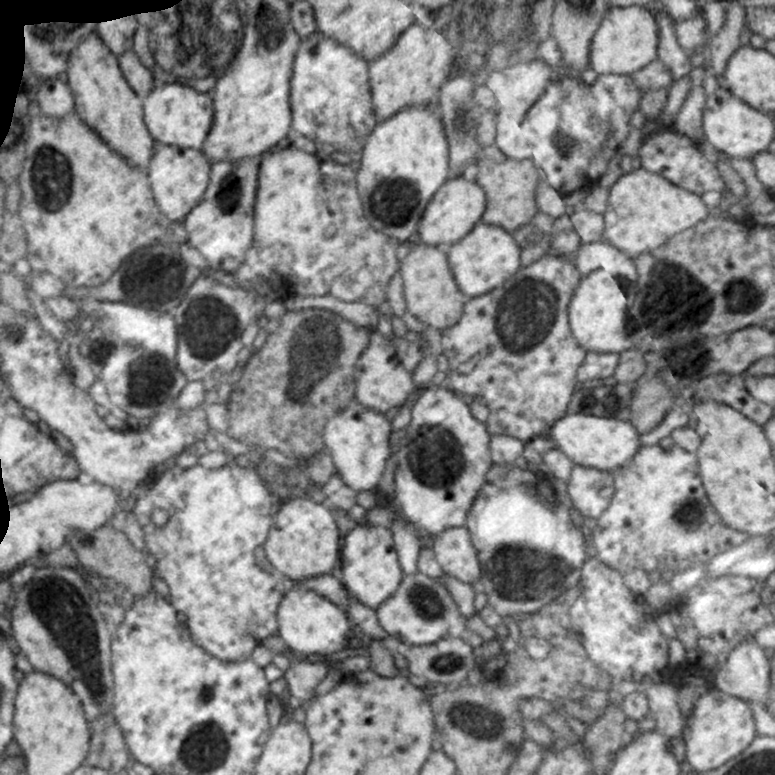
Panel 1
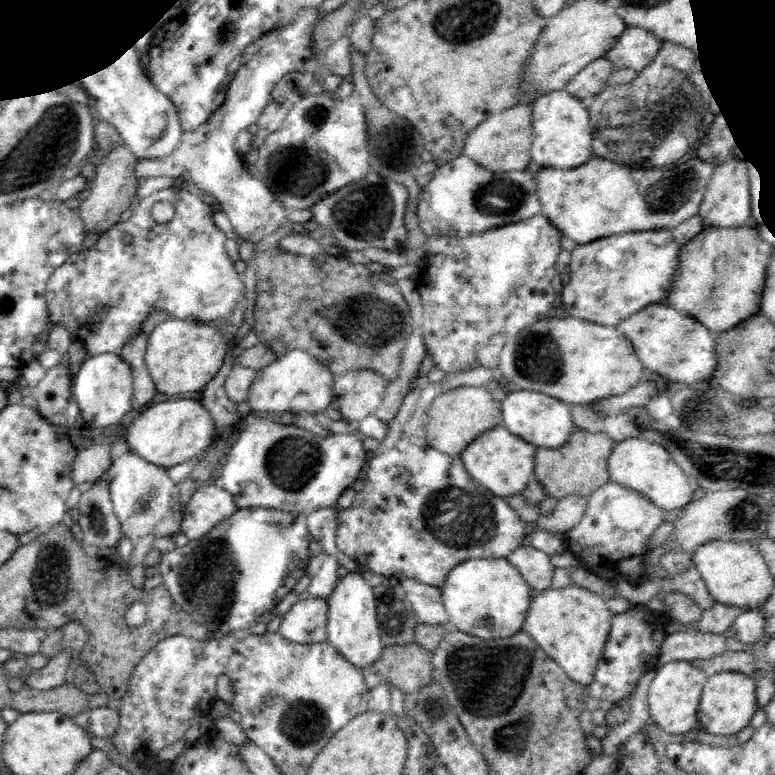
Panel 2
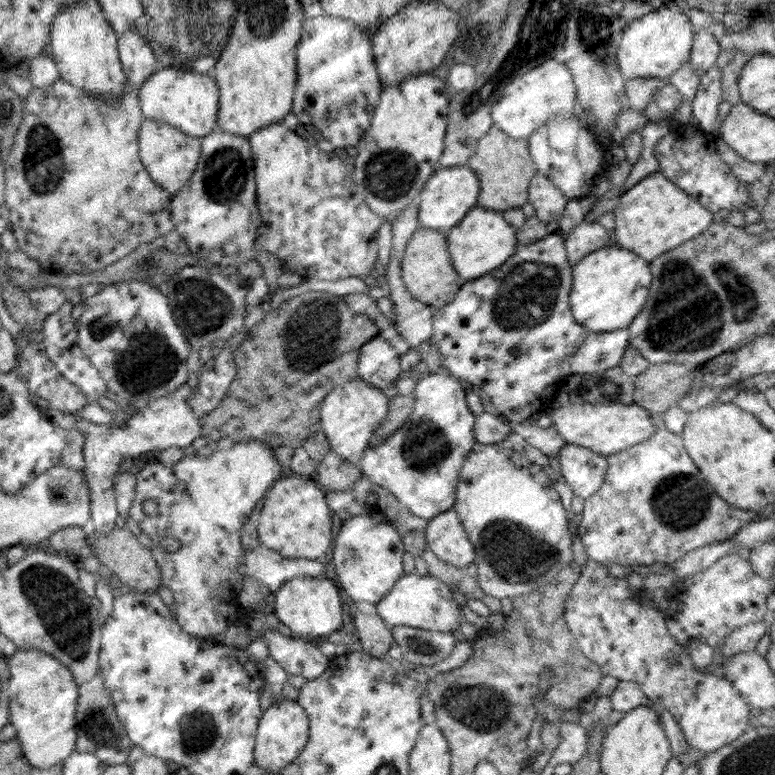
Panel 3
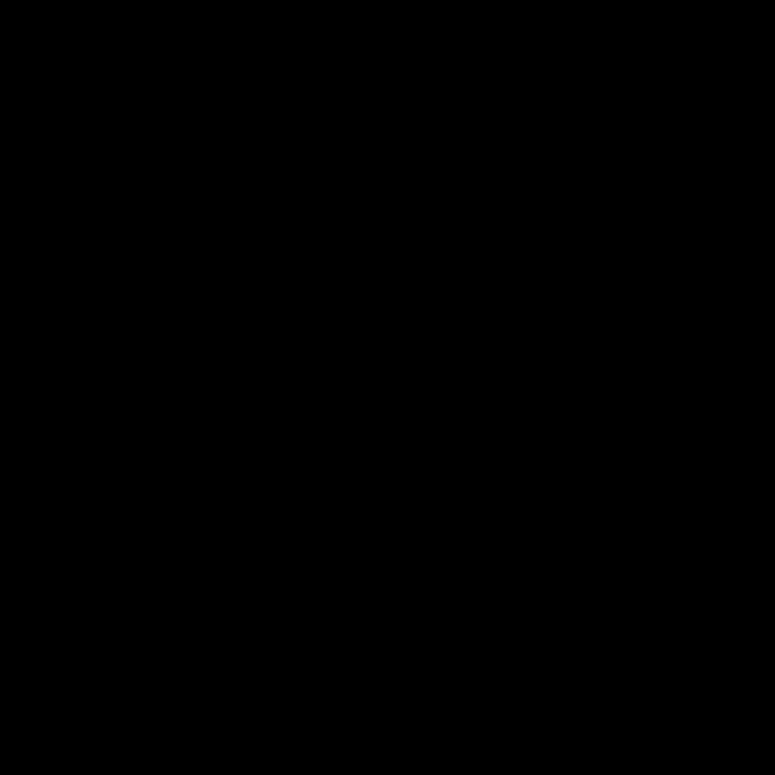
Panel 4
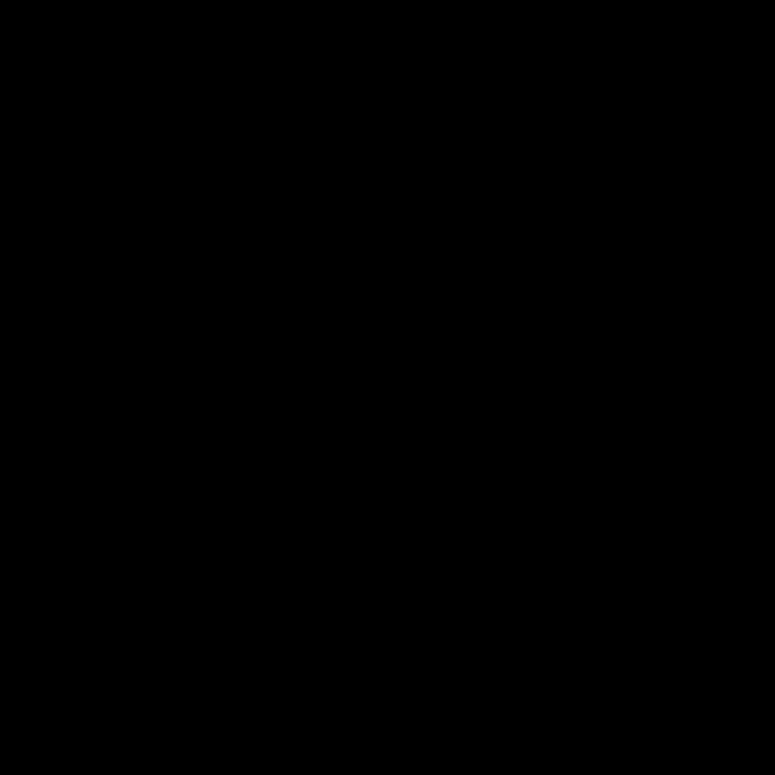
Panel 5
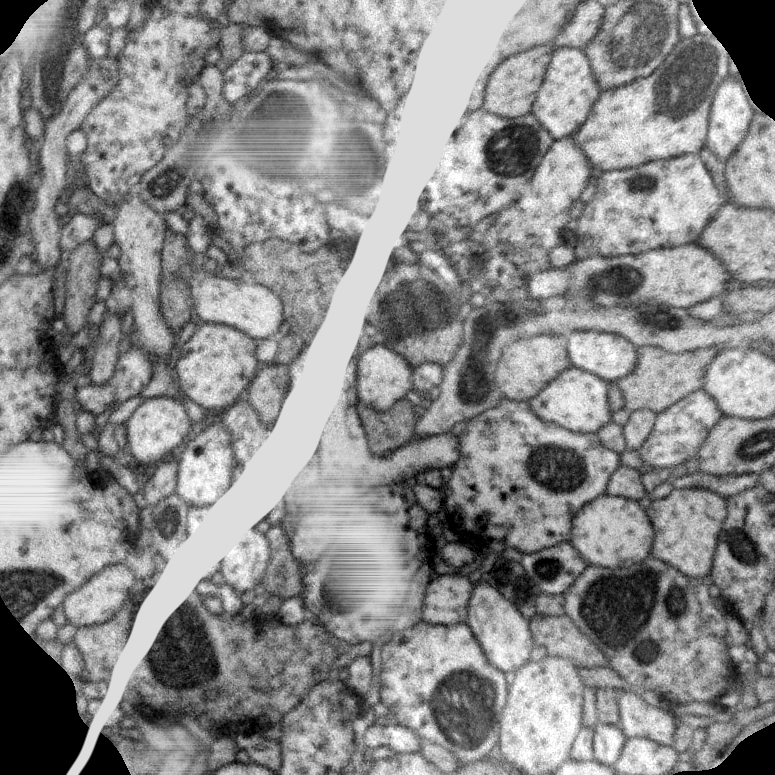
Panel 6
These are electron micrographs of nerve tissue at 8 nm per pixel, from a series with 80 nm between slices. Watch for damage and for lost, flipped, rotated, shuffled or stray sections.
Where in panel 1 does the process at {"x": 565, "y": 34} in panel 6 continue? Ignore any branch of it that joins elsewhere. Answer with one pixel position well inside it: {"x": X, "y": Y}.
{"x": 142, "y": 82}

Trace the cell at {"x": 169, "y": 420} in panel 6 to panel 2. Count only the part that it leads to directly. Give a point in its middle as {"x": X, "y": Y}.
{"x": 103, "y": 387}

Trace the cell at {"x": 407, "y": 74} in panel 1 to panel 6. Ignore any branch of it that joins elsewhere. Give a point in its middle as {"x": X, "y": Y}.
{"x": 754, "y": 246}

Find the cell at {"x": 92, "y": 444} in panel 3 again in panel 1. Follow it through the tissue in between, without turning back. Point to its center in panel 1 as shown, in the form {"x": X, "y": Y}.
{"x": 29, "y": 360}

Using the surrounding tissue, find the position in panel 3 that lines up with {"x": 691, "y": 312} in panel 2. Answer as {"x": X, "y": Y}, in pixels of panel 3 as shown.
{"x": 382, "y": 22}

